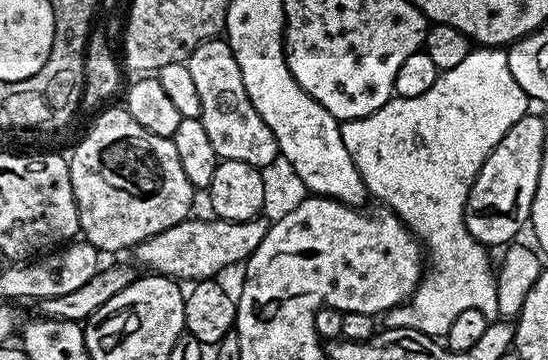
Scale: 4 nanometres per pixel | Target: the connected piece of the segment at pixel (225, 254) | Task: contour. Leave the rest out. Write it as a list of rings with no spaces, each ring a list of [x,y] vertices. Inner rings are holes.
[[[259,214],[246,222],[230,222],[228,220],[209,219],[200,221],[190,217],[160,234],[148,238],[133,248],[139,266],[146,266],[157,274],[167,275],[180,281],[199,281],[213,278],[222,269],[237,263],[245,262],[254,249],[261,244],[271,227],[271,221]],[[142,264],[142,265],[141,265]]]

